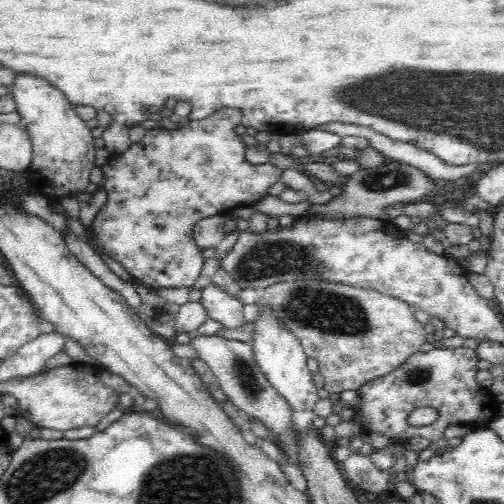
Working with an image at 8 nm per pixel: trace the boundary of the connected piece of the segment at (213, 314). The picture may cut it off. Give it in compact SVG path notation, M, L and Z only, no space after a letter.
M214 283L207 284L201 290L199 300L208 318L222 323L222 328L236 328L246 323L242 314L243 304L232 293Z

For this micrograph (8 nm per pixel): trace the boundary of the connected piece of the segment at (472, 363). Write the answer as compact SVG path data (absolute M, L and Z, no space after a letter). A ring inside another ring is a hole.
M468 347L458 348L435 348L429 352L416 352L408 357L405 364L398 369L393 370L387 376L382 376L377 380L372 380L364 384L358 390L360 397L360 406L358 406L358 414L362 417L363 422L360 424L364 432L378 434L390 439L393 442L397 438L402 438L407 442L412 438L428 439L432 443L437 443L444 437L444 432L449 424L468 425L471 422L476 422L483 413L485 404L488 402L485 399L486 393L475 380L476 374L479 372L477 364L479 357L477 351ZM418 408L432 408L438 412L438 418L429 426L410 426L408 424L408 416Z

